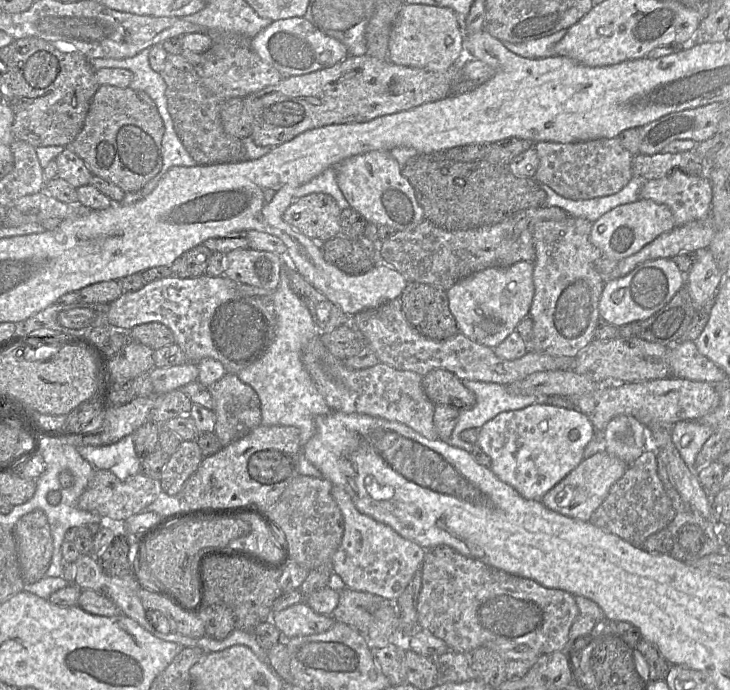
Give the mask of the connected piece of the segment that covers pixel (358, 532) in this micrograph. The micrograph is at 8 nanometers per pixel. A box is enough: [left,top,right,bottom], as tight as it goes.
[331,485,426,601]

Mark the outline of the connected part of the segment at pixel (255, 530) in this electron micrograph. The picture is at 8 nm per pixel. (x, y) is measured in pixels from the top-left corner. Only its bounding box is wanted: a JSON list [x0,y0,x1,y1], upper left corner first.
[226,519,282,563]

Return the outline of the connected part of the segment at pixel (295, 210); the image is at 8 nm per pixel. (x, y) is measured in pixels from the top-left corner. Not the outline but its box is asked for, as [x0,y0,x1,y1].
[284,193,341,244]

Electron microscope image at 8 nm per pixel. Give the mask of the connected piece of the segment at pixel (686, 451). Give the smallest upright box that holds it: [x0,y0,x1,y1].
[670,421,714,472]

